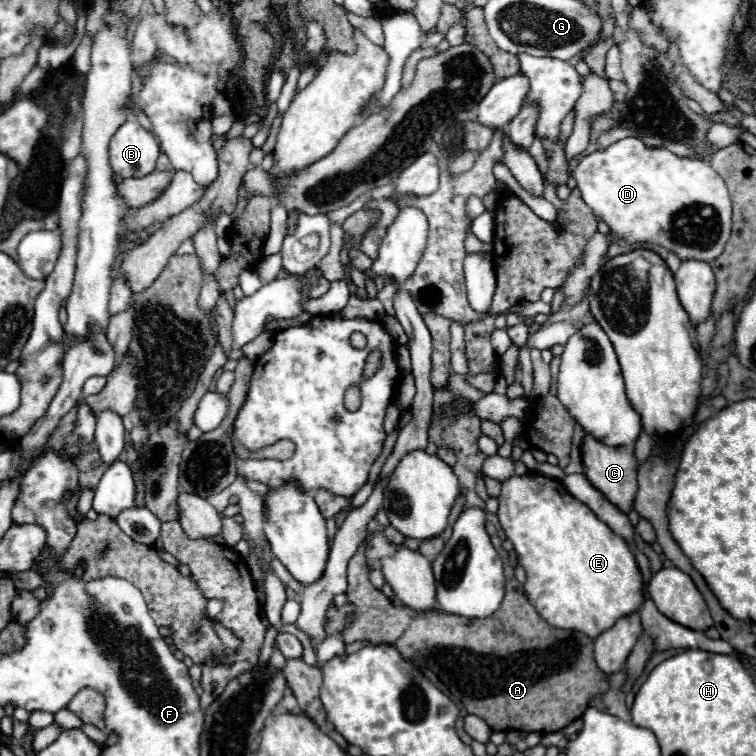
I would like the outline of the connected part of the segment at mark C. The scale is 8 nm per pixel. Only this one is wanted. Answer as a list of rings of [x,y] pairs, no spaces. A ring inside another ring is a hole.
[[[586,434],[584,442],[582,442],[582,464],[584,464],[584,474],[588,476],[588,480],[612,502],[616,504],[622,512],[628,512],[634,504],[634,496],[636,496],[636,472],[638,472],[638,460],[634,456],[632,450],[628,448],[614,448],[608,444],[602,444],[600,440],[596,440],[594,436]]]

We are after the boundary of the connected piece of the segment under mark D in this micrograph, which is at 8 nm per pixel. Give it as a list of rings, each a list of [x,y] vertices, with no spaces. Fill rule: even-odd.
[[[624,138],[606,150],[584,156],[574,170],[574,178],[584,202],[594,210],[598,220],[604,220],[610,226],[610,232],[620,244],[654,242],[676,252],[680,260],[694,258],[712,262],[722,254],[724,244],[730,238],[730,196],[724,180],[706,160],[680,158],[666,148],[648,148],[638,138]]]

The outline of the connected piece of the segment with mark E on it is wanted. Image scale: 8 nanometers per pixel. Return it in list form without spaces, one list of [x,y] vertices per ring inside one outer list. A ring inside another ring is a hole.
[[[528,470],[524,476],[512,476],[502,482],[498,502],[500,526],[506,532],[506,538],[512,542],[522,568],[526,570],[526,596],[550,626],[578,630],[590,638],[596,638],[604,630],[612,628],[618,618],[640,608],[644,600],[642,576],[626,540],[598,520],[598,516],[586,504],[570,496],[560,480],[542,476],[536,470]]]

